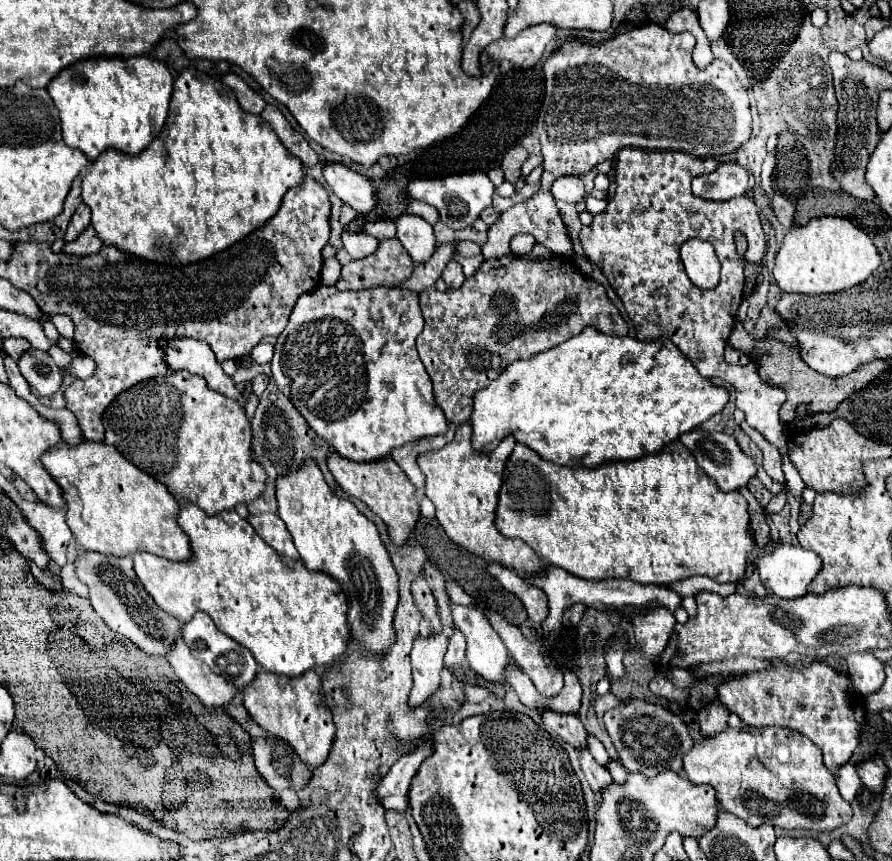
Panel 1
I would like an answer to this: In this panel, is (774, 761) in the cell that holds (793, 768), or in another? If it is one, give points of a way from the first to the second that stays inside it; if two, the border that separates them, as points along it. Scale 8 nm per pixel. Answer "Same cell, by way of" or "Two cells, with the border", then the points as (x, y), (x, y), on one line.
Same cell, by way of (781, 768)

